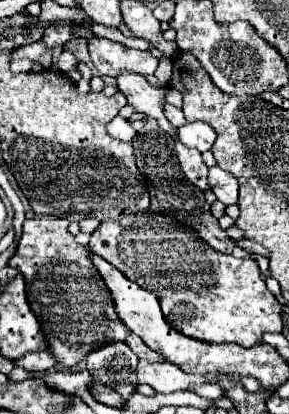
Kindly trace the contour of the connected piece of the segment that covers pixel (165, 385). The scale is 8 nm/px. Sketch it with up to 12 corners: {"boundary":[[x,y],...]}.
{"boundary":[[139,360],[139,384],[155,392],[191,390],[221,380],[217,374],[187,374],[171,362]]}

